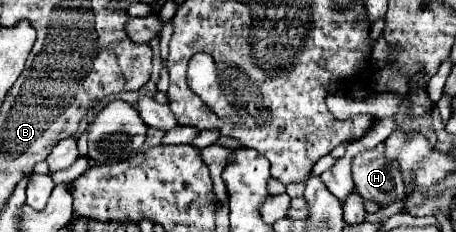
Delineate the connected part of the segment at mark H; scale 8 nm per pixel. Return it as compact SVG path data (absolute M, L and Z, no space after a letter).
M385 145L365 149L353 157L355 191L363 199L375 199L383 207L403 197L401 169L385 157Z

